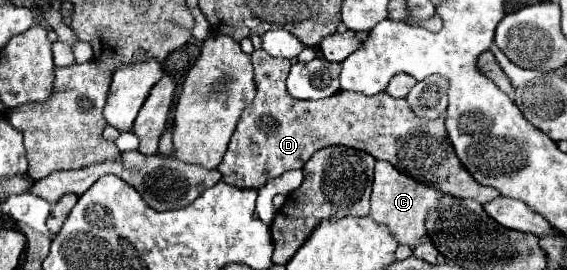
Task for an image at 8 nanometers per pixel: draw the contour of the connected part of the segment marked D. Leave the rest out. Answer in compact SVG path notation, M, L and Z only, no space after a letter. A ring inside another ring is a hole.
M255 50L251 62L255 68L257 96L243 110L237 130L221 160L223 182L235 188L257 190L287 170L303 168L303 164L321 148L347 146L363 150L377 160L391 162L399 172L415 180L429 182L457 198L471 198L479 204L487 204L501 196L499 190L481 186L463 168L447 138L441 118L435 122L419 120L409 108L407 100L391 98L387 92L363 96L341 90L323 100L301 102L291 98L287 92L287 60Z

